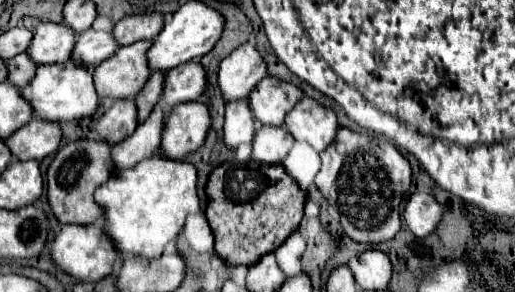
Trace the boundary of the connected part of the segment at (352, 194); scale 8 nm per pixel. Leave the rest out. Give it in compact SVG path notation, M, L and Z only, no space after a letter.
M341 127L335 143L321 153L321 169L315 175L319 191L341 215L343 231L359 243L393 239L401 229L399 207L411 187L411 163L393 143Z

